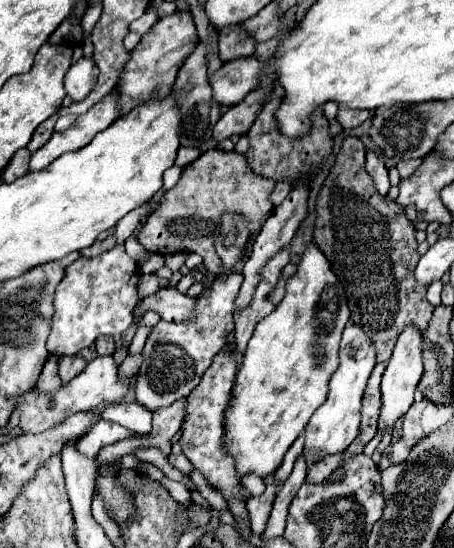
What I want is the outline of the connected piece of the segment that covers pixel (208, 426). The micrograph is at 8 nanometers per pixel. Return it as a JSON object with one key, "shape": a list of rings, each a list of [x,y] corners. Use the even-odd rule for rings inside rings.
{"shape":[[[222,348],[214,360],[212,366],[204,372],[200,384],[190,392],[188,396],[188,406],[186,406],[186,420],[182,424],[182,452],[186,458],[204,474],[204,478],[212,484],[216,492],[222,494],[224,500],[244,500],[242,496],[242,484],[236,472],[236,462],[228,454],[226,444],[224,444],[224,412],[228,408],[230,396],[232,396],[232,386],[234,386],[234,376],[236,376],[236,350]]]}

